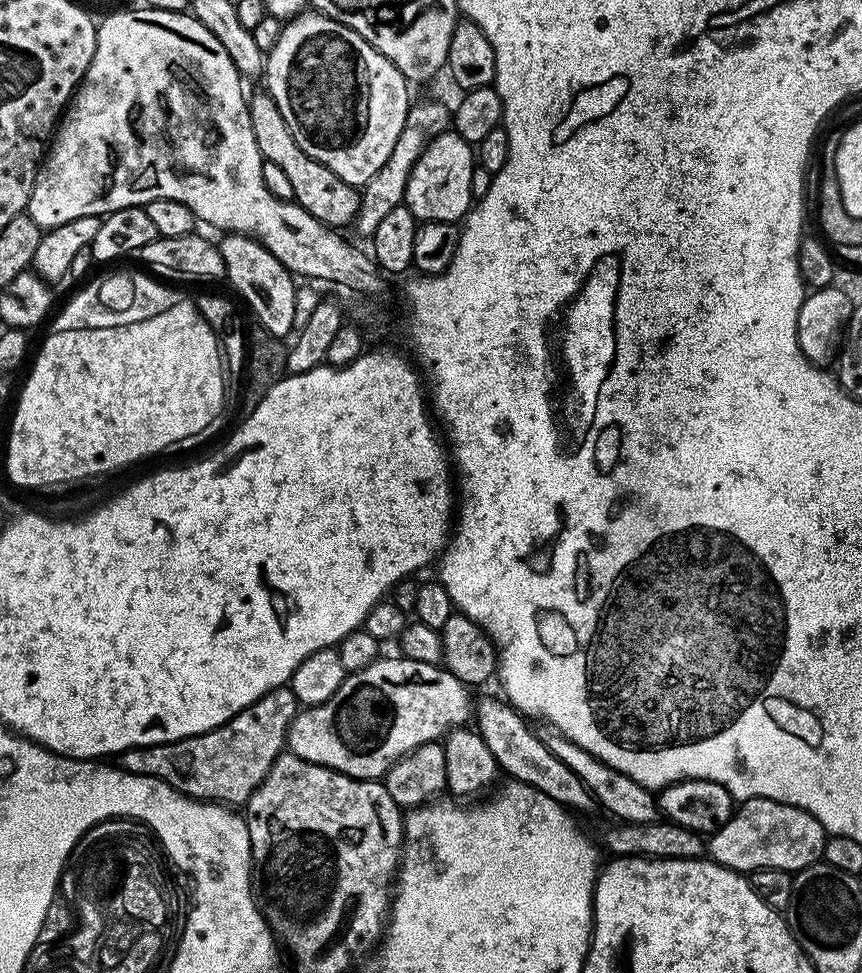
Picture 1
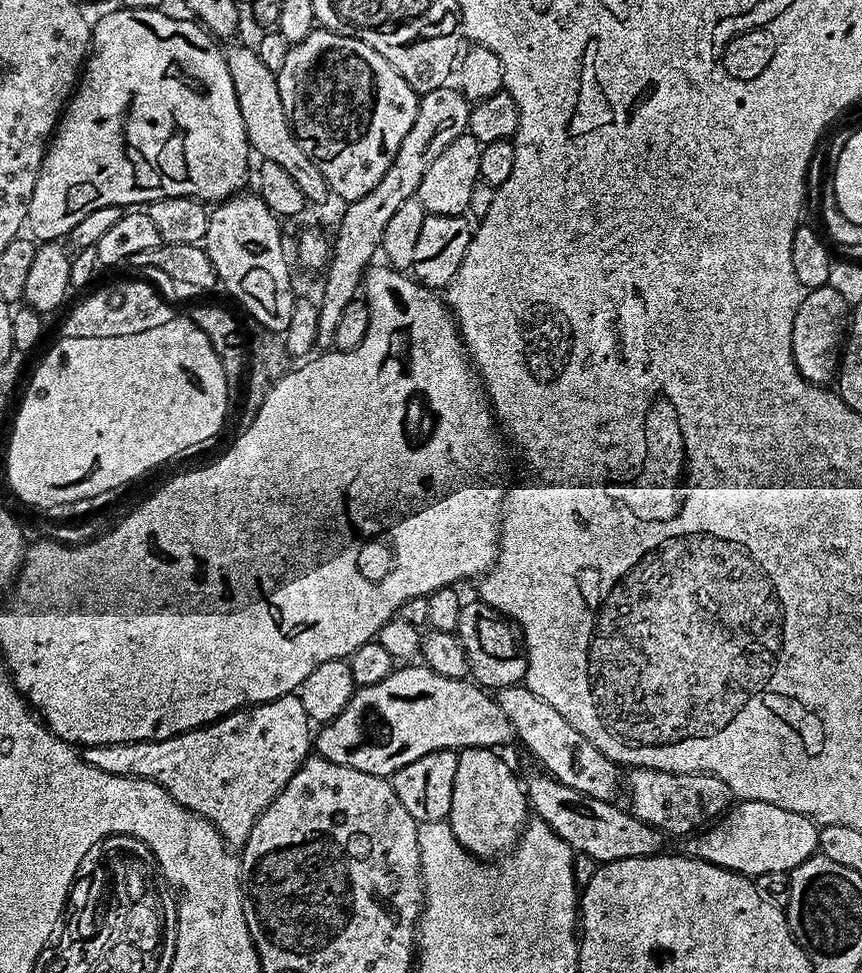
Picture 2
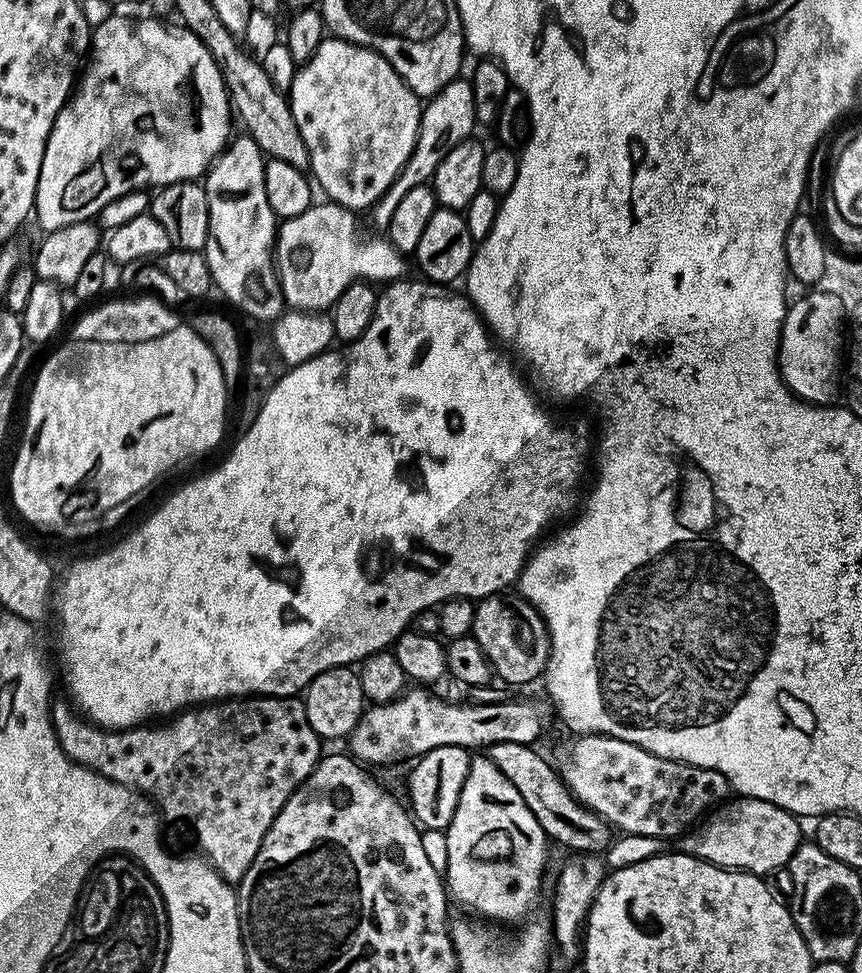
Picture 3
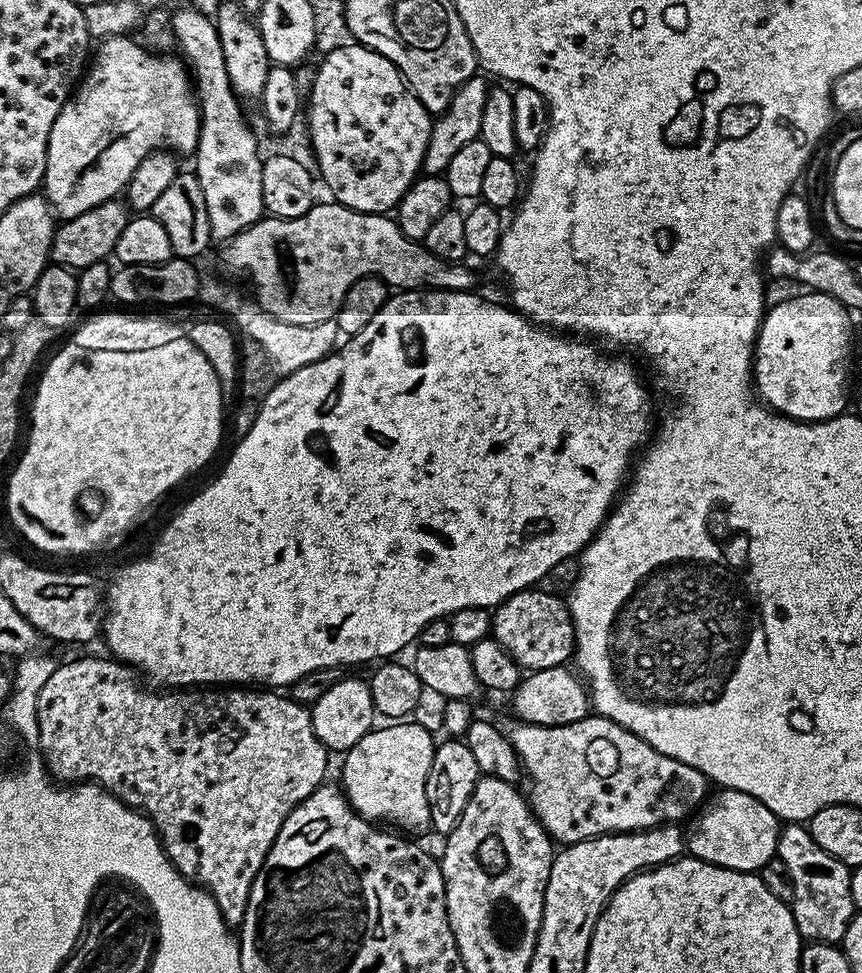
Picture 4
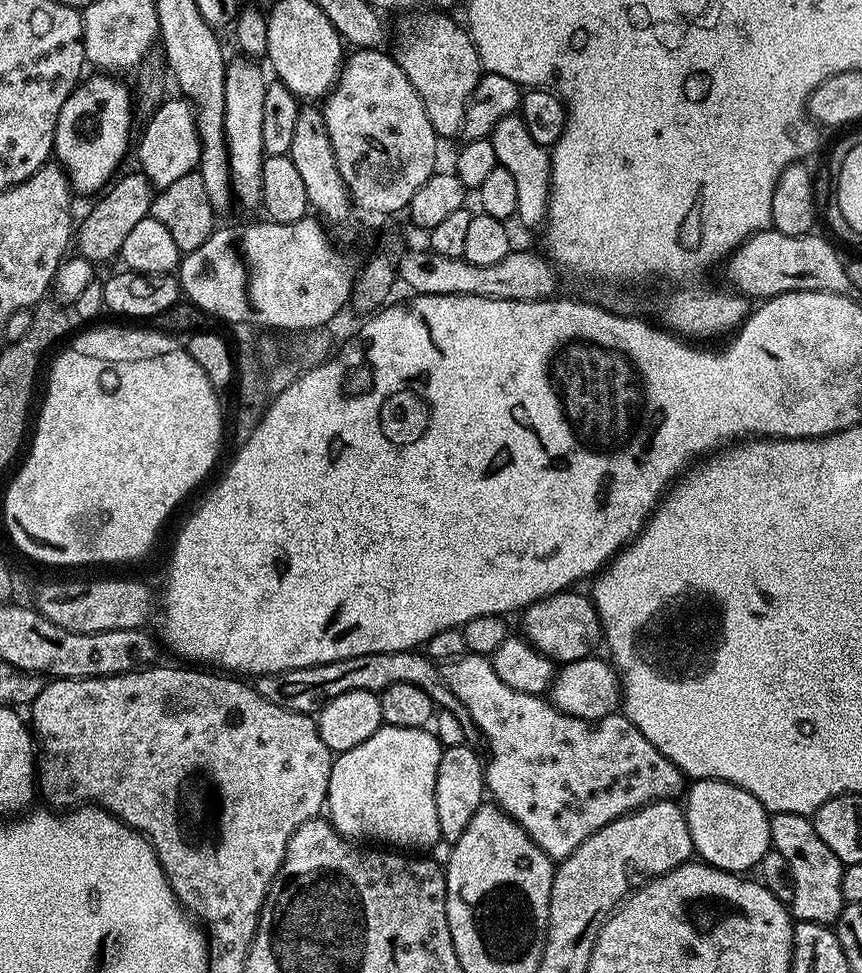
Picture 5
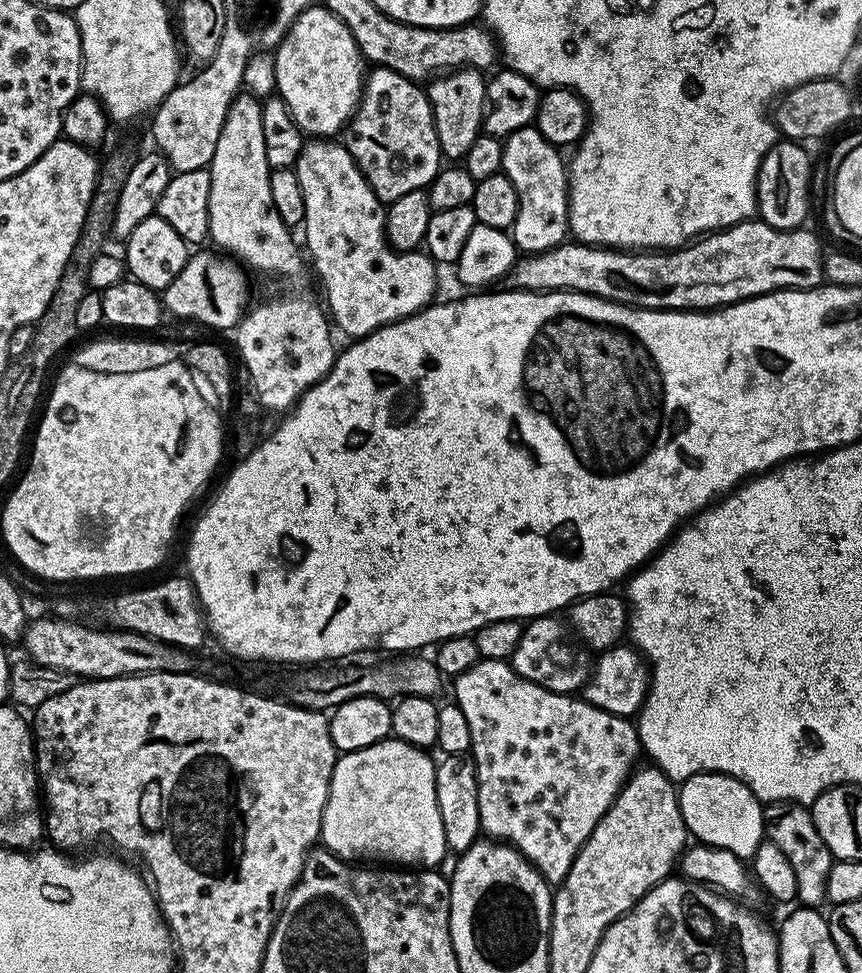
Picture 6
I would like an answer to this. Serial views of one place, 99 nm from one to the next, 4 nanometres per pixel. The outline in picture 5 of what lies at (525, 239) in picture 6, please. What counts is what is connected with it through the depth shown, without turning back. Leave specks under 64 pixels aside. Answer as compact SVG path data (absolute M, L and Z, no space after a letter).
M518 114L504 116L498 126L494 126L491 137L496 155L496 163L501 168L510 170L518 189L518 210L515 219L521 220L528 228L536 228L548 218L548 195L552 193L552 157L549 149L538 146L526 130L526 122Z

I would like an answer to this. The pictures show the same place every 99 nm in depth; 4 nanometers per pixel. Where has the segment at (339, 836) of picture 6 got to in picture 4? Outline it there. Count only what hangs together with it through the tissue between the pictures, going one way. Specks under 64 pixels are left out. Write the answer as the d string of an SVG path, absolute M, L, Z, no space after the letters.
M388 722L380 728L373 727L354 747L343 753L344 780L342 787L349 804L359 816L373 822L385 820L385 825L395 826L408 834L419 834L431 825L430 806L426 802L426 778L430 774L430 762L434 762L437 741L420 724L412 722Z

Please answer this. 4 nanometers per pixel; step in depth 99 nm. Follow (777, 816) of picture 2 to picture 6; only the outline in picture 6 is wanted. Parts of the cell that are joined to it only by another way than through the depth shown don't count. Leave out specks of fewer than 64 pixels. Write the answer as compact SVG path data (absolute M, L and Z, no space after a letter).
M699 772L679 785L680 809L688 835L693 841L709 848L721 848L740 860L751 861L758 846L766 839L764 830L764 804L741 780L721 772Z

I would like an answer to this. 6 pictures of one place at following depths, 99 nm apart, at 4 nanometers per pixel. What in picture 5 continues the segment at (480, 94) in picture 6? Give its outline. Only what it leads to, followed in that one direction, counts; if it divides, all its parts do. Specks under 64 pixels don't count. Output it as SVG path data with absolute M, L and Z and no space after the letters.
M432 10L429 16L416 16L420 14L404 14L397 26L394 28L394 40L396 36L396 52L394 59L399 64L400 69L410 78L426 114L430 118L430 126L436 132L437 137L460 136L464 127L466 110L468 109L468 99L474 94L478 86L482 69L480 59L476 53L476 48L472 45L472 37L463 27L459 28L451 20L449 13L444 10Z

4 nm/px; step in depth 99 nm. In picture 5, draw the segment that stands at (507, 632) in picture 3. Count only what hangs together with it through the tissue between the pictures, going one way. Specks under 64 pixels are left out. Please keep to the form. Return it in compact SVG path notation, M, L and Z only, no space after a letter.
M580 590L556 592L553 596L534 602L522 612L524 639L560 666L593 655L597 651L596 647L601 647L604 638L604 627L600 625L596 603L593 602L591 595L584 593L583 596L576 591Z

